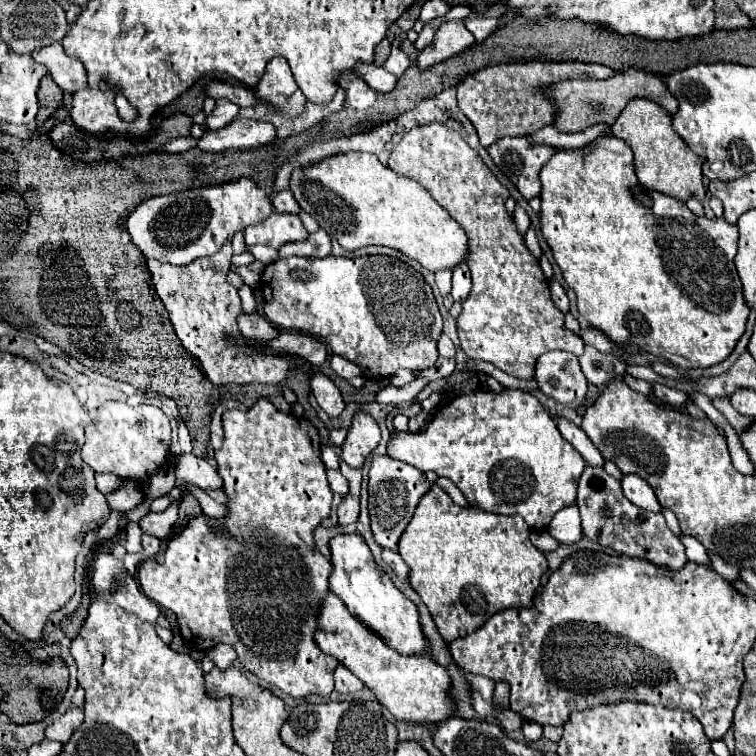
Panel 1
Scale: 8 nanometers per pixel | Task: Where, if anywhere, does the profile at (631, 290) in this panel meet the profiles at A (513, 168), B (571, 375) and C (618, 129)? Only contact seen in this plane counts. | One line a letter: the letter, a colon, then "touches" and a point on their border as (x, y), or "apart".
A: touches (542, 167)
B: apart
C: touches (637, 176)

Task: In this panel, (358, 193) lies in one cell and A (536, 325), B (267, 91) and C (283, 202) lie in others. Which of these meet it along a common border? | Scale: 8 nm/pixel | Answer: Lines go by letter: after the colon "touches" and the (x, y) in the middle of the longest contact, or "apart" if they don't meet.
A: touches (437, 203)
B: apart
C: touches (295, 198)

